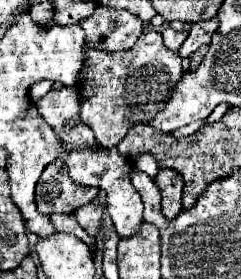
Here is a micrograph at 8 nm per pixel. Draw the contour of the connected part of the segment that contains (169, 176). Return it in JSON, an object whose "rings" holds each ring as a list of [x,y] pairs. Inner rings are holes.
{"rings":[[[159,168],[159,174],[155,176],[155,184],[163,194],[163,214],[167,218],[175,218],[181,212],[181,192],[183,192],[183,180],[179,172]]]}

